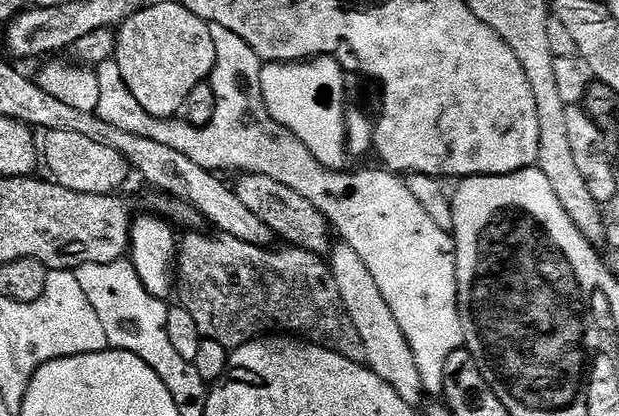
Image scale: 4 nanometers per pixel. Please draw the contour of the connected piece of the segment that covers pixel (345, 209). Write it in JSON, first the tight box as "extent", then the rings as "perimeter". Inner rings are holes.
{"extent":[96,24,465,398],"perimeter":[[[210,24],[211,42],[215,44],[216,64],[213,67],[212,74],[209,79],[211,88],[214,90],[214,116],[202,128],[196,128],[193,125],[182,123],[181,128],[173,128],[174,121],[169,118],[159,116],[151,116],[141,110],[141,107],[135,102],[135,98],[131,94],[131,90],[127,90],[127,86],[117,75],[117,69],[113,66],[105,66],[96,73],[97,85],[99,86],[99,106],[97,107],[97,117],[103,122],[109,122],[111,126],[115,126],[118,130],[127,130],[127,134],[135,134],[143,138],[151,138],[151,142],[160,142],[162,146],[171,146],[171,150],[179,150],[179,154],[187,154],[187,158],[191,158],[191,162],[195,162],[195,166],[203,166],[209,172],[220,173],[221,168],[234,168],[237,174],[263,174],[267,178],[275,178],[275,182],[283,182],[283,186],[287,186],[291,190],[295,190],[295,194],[303,194],[303,198],[307,198],[307,202],[311,202],[311,206],[315,206],[315,210],[319,210],[324,214],[326,220],[329,221],[332,231],[337,232],[344,243],[351,246],[351,250],[355,250],[355,254],[359,254],[359,258],[363,258],[367,270],[371,270],[371,278],[375,278],[379,291],[383,294],[383,298],[387,298],[387,306],[391,306],[391,314],[395,314],[395,322],[399,322],[399,330],[403,330],[403,334],[407,338],[407,342],[411,346],[411,350],[415,354],[415,366],[419,366],[419,374],[423,378],[423,386],[426,393],[433,398],[440,397],[443,393],[443,370],[447,366],[447,358],[451,358],[451,354],[455,354],[455,350],[463,347],[465,335],[463,334],[463,326],[459,310],[457,309],[457,271],[455,270],[455,258],[453,257],[453,237],[446,229],[435,226],[435,218],[431,218],[431,214],[427,214],[427,210],[423,210],[423,206],[419,206],[419,202],[415,202],[415,194],[411,194],[411,190],[405,185],[404,179],[400,175],[394,174],[388,170],[380,170],[381,172],[353,172],[349,170],[333,171],[325,168],[311,154],[310,150],[299,140],[295,134],[291,133],[283,125],[280,125],[271,114],[267,112],[264,106],[264,100],[260,94],[260,74],[263,70],[263,62],[255,54],[251,46],[247,46],[247,42],[243,42],[243,38],[239,38],[239,34],[231,34],[231,30],[227,30],[218,24]]]}

